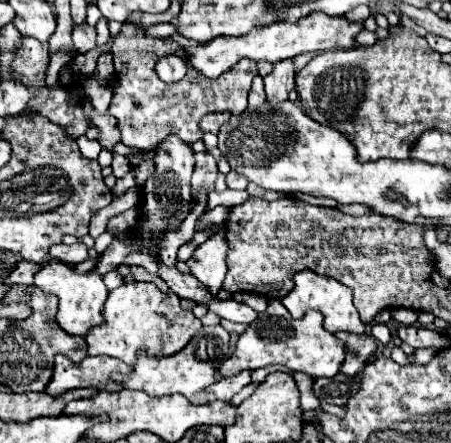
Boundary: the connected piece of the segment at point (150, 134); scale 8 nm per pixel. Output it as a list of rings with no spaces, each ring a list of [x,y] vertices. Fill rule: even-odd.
[[[125,23],[121,31],[117,33],[113,47],[113,63],[119,65],[119,81],[113,93],[111,101],[111,115],[119,119],[121,127],[121,141],[129,147],[139,149],[153,149],[157,147],[165,137],[177,135],[187,145],[203,139],[199,121],[207,113],[217,111],[229,111],[233,115],[239,115],[247,109],[247,93],[251,89],[251,81],[257,75],[255,61],[241,59],[229,73],[223,73],[217,77],[217,81],[209,81],[207,77],[201,77],[197,69],[189,69],[187,75],[179,83],[165,83],[155,73],[155,63],[165,55],[181,55],[185,59],[185,49],[177,45],[175,41],[163,41],[159,37],[147,37],[145,27]]]

